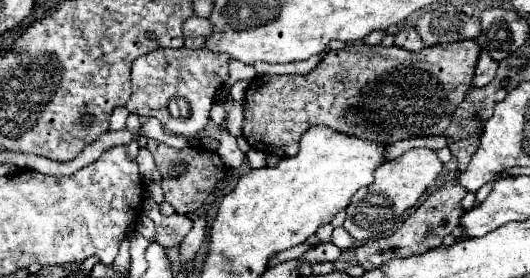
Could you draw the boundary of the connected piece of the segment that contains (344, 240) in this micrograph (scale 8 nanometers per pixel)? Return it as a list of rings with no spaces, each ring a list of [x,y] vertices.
[[[336,227],[336,229],[334,229],[332,243],[334,243],[336,247],[340,247],[342,251],[348,251],[348,249],[352,249],[352,245],[354,245],[352,237],[346,233],[346,229],[344,229],[344,227]]]

